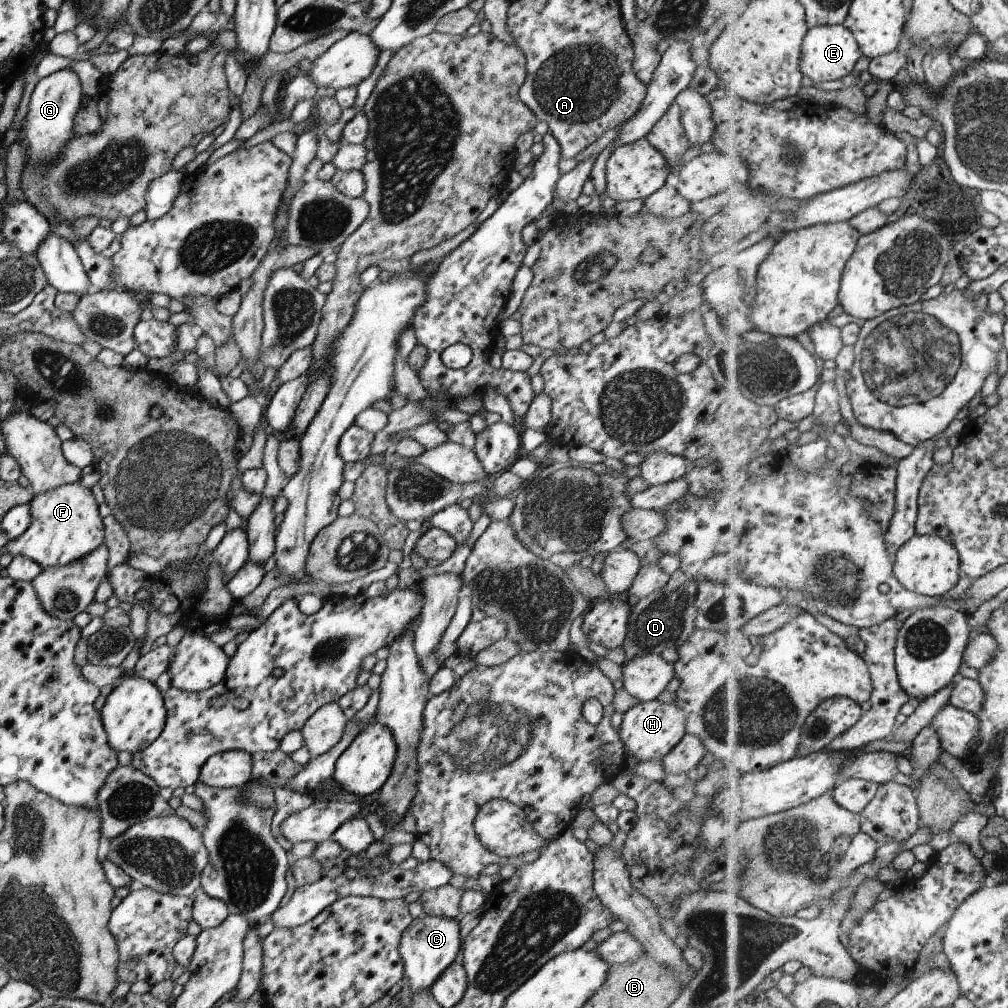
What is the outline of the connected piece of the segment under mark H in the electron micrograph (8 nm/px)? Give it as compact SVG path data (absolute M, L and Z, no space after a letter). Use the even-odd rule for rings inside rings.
M656 699L639 702L621 716L618 739L621 741L625 756L633 756L638 762L662 760L679 739L686 733L682 710L673 703L663 704Z

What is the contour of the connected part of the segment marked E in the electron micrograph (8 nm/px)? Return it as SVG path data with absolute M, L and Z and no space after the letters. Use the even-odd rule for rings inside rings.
M819 25L810 28L802 44L801 72L814 82L837 80L851 74L863 56L854 33L843 25Z

